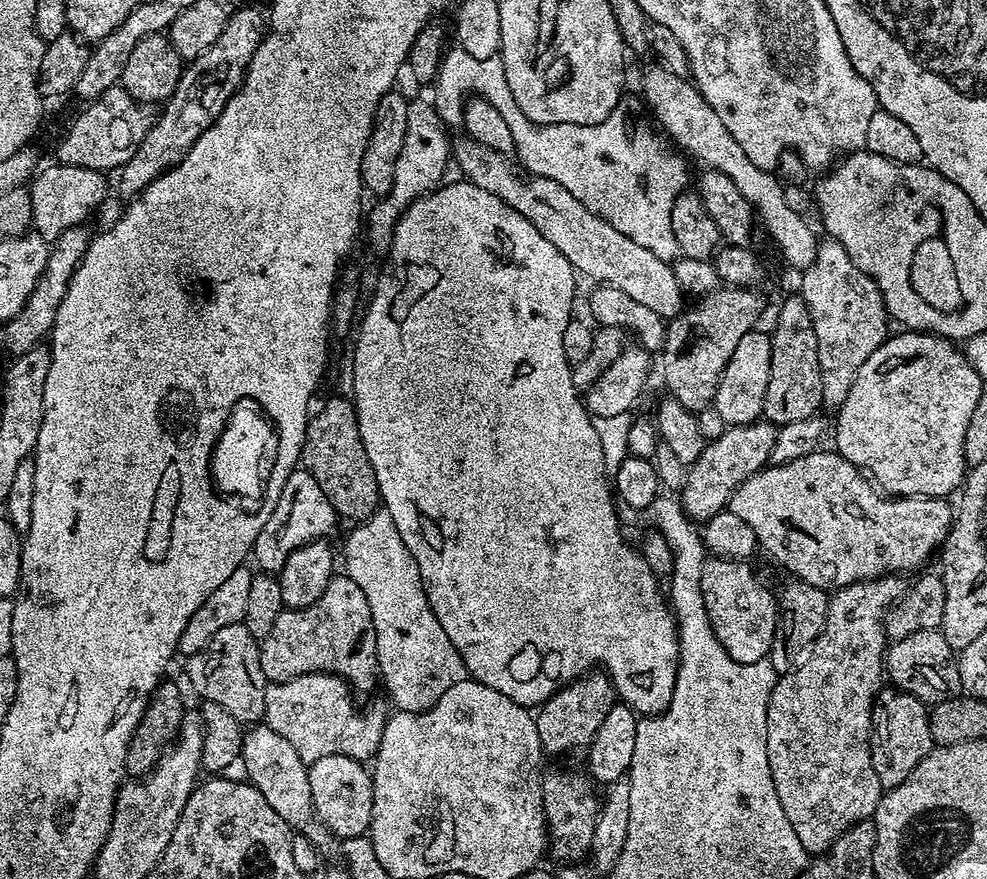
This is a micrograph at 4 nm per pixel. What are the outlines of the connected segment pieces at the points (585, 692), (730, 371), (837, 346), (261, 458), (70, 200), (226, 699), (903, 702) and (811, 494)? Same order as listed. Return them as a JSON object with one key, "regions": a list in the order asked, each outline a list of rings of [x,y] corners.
{"regions":[[[[589,670],[577,680],[560,688],[550,699],[539,705],[535,713],[538,726],[538,738],[542,742],[545,753],[549,757],[564,756],[567,752],[587,749],[592,743],[594,734],[598,734],[598,726],[606,719],[606,714],[617,703],[616,689],[603,670]]],[[[753,330],[738,338],[738,346],[734,346],[734,354],[730,354],[730,360],[720,374],[711,407],[716,409],[725,426],[757,423],[764,411],[766,382],[770,380],[772,338],[767,331],[760,331]]],[[[824,238],[817,243],[816,256],[801,273],[798,294],[806,302],[814,338],[818,344],[821,380],[843,373],[851,378],[862,370],[862,362],[878,350],[890,335],[890,317],[875,282],[846,254],[839,242]]],[[[243,392],[232,405],[224,408],[224,418],[215,427],[208,445],[209,461],[207,463],[207,486],[210,498],[220,504],[228,504],[238,514],[256,516],[268,504],[268,484],[272,484],[272,472],[276,472],[276,460],[280,460],[280,443],[276,439],[276,427],[273,420],[262,406],[261,394]]],[[[51,162],[39,169],[27,185],[32,207],[32,228],[45,242],[53,242],[63,231],[85,223],[84,219],[108,196],[109,177],[82,166]]],[[[242,622],[218,630],[198,654],[187,657],[186,663],[188,684],[200,695],[201,701],[209,700],[214,706],[222,706],[222,710],[227,710],[241,726],[255,726],[263,721],[264,689],[270,681],[262,674],[260,640],[252,636]]],[[[892,686],[883,687],[872,704],[871,761],[883,791],[897,788],[909,777],[934,745],[927,705]]],[[[817,450],[784,464],[769,463],[753,476],[747,476],[732,492],[727,511],[738,514],[738,518],[754,530],[761,549],[765,548],[795,579],[825,590],[875,580],[877,576],[909,574],[922,567],[931,558],[932,551],[934,556],[952,528],[954,508],[947,504],[947,499],[881,494],[873,481],[847,458],[835,450],[824,451]]]]}

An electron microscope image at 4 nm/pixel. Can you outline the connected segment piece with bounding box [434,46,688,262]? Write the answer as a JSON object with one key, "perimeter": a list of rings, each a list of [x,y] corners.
{"perimeter":[[[458,46],[443,53],[440,61],[440,73],[434,81],[434,103],[436,112],[445,125],[459,125],[464,118],[465,99],[473,94],[483,96],[502,114],[506,126],[510,126],[510,134],[514,138],[515,159],[529,168],[532,176],[548,178],[550,182],[556,182],[574,196],[590,211],[601,216],[618,234],[626,234],[630,242],[636,242],[650,254],[658,254],[658,258],[672,262],[680,256],[680,247],[674,238],[672,230],[672,207],[678,197],[685,191],[684,183],[688,180],[688,174],[680,161],[675,160],[650,133],[644,132],[640,140],[632,133],[632,124],[623,110],[610,113],[602,122],[597,124],[535,124],[522,114],[518,102],[514,102],[514,94],[510,94],[510,86],[504,77],[504,63],[499,55],[488,56],[485,60],[474,58],[466,54]]]}

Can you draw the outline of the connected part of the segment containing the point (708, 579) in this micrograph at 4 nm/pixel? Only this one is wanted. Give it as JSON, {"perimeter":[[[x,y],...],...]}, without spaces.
{"perimeter":[[[705,559],[700,583],[702,602],[706,602],[706,614],[718,642],[722,642],[734,662],[743,664],[758,662],[771,652],[778,611],[777,597],[768,593],[767,586],[752,573],[750,565],[742,560]]]}

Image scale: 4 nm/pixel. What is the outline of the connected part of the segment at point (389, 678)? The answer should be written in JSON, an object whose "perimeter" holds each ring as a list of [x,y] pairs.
{"perimeter":[[[382,506],[370,518],[359,521],[356,528],[344,540],[343,571],[366,594],[366,606],[370,606],[370,618],[374,622],[376,635],[376,666],[382,688],[388,691],[392,699],[392,708],[401,712],[425,712],[430,710],[450,690],[450,686],[458,686],[458,682],[469,679],[466,666],[450,638],[446,638],[446,630],[438,622],[434,610],[430,606],[428,596],[424,592],[424,580],[418,574],[418,566],[406,550],[398,530],[394,526],[394,518]]]}

